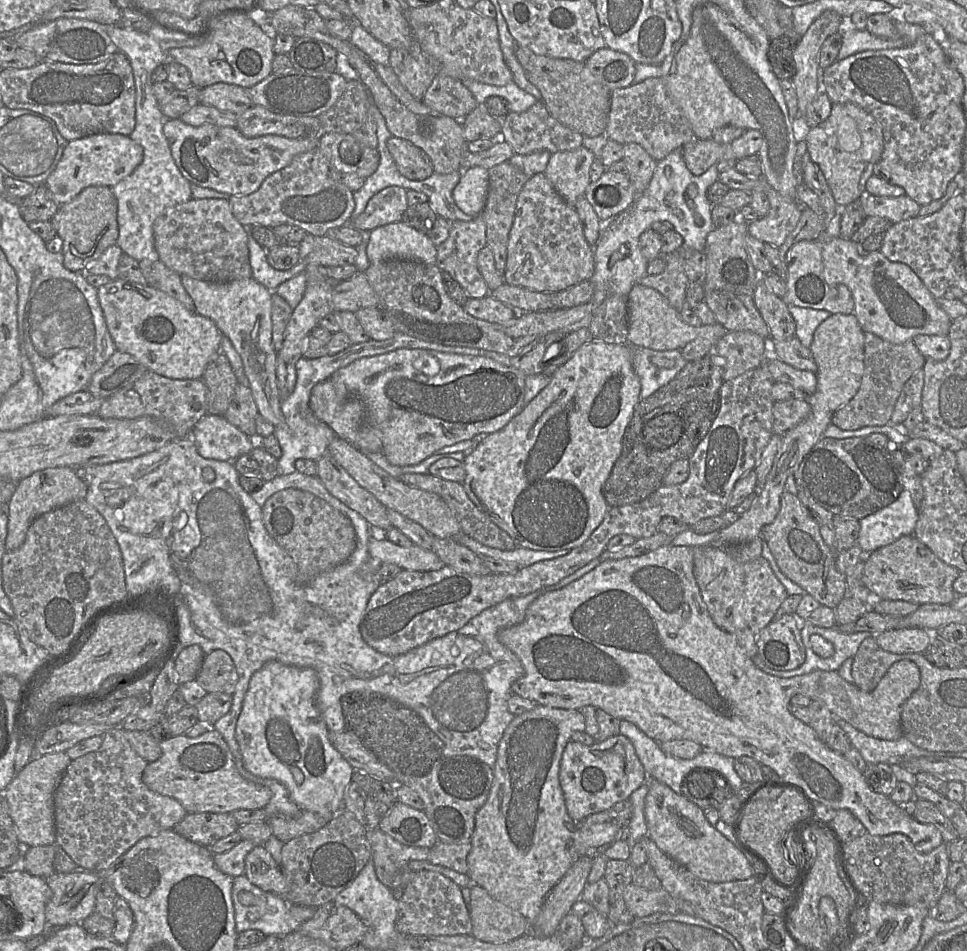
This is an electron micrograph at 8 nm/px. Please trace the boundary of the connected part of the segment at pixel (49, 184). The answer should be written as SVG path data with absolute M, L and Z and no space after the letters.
M99 133L68 141L63 154L45 185L53 200L63 205L90 186L113 187L130 175L143 160L143 148L129 135Z

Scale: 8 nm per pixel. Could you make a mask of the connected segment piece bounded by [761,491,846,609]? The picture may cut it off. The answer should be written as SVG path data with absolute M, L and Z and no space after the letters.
M784 491L781 507L774 521L765 525L761 537L768 547L780 571L800 586L821 605L835 609L845 596L845 575L836 567L836 552L824 542L817 521L796 495Z

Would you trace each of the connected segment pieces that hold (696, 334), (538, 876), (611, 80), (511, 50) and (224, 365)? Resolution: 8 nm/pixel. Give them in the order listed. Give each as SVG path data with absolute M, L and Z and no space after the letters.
M636 284L632 287L627 299L628 336L627 344L641 346L652 350L682 349L687 343L695 339L704 339L715 345L727 330L718 322L698 327L688 325L677 311L657 290Z
M537 705L534 709L516 716L500 740L488 799L476 813L471 837L472 848L467 857L467 875L473 884L483 887L492 898L518 911L528 922L538 917L549 892L573 865L571 841L577 826L609 822L615 816L612 811L606 810L591 814L581 823L576 823L567 812L559 782L560 762L572 733L583 731L584 717L575 709Z
M607 46L595 51L585 61L587 70L609 90L632 85L636 64L628 54Z
M496 12L495 20L497 23L503 59L512 73L513 81L519 88L531 94L537 100L541 100L540 91L527 79L521 64L516 58L515 51L518 44L515 42L513 36L511 35L502 12Z
M222 351L209 362L202 380L208 387L208 414L224 415L238 382L229 359Z

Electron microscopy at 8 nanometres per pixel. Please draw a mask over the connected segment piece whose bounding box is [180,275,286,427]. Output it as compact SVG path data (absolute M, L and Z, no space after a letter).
M187 275L180 276L182 285L194 302L196 312L211 319L222 334L231 340L235 350L240 355L245 375L248 378L248 385L252 391L259 414L275 427L286 427L286 420L281 410L281 397L277 383L277 352L272 343L271 312L273 291L267 289L252 277L218 283L195 279Z

